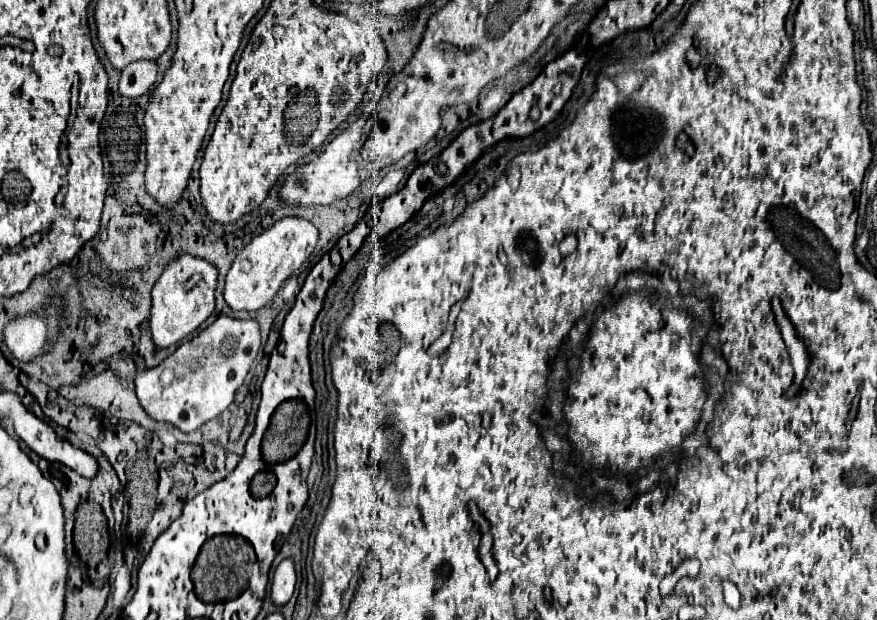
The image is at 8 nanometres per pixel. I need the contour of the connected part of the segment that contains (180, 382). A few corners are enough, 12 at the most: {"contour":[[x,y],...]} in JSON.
{"contour":[[220,316],[136,396],[194,432],[218,418],[260,350],[260,324]]}

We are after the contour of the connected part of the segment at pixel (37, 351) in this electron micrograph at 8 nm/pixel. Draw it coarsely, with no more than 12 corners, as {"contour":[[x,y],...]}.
{"contour":[[38,314],[18,316],[4,340],[18,360],[42,354],[46,324]]}

